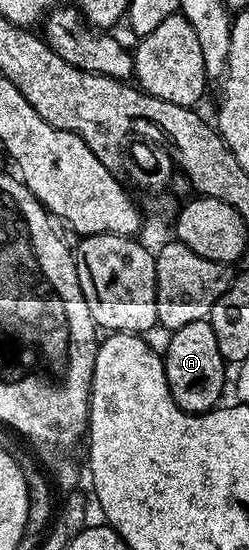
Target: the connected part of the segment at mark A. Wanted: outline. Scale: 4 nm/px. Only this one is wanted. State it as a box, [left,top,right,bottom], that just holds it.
[163,319,227,412]

